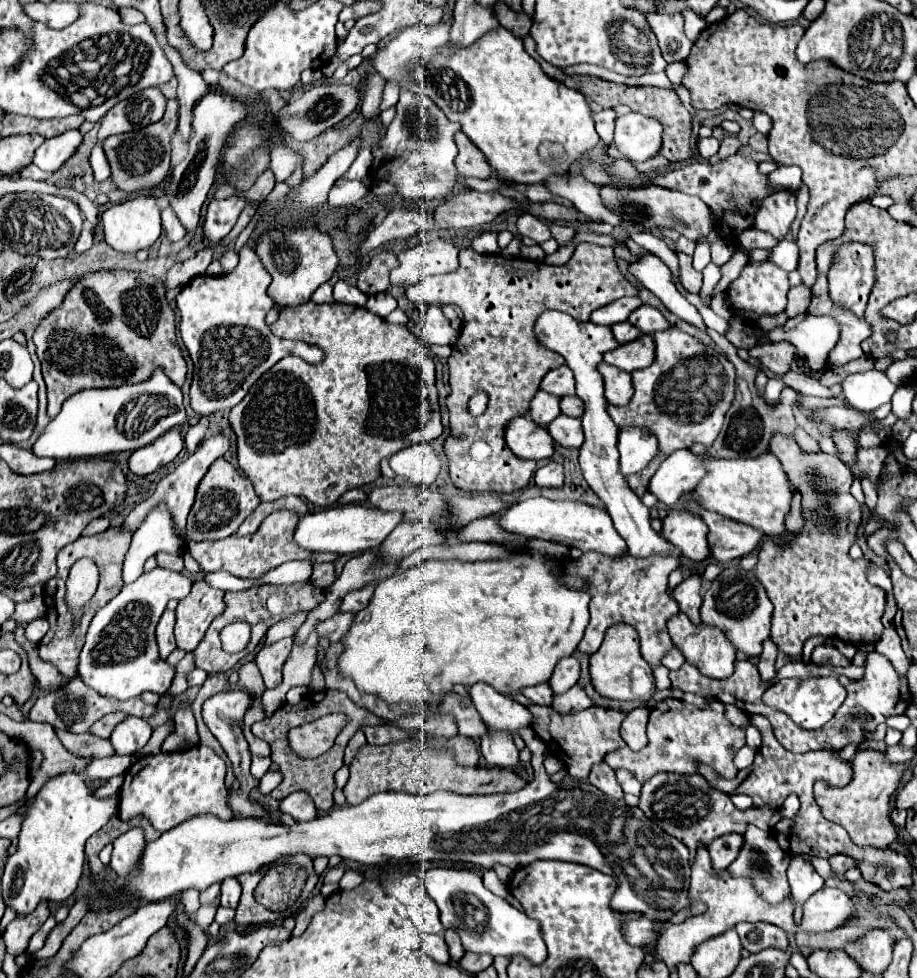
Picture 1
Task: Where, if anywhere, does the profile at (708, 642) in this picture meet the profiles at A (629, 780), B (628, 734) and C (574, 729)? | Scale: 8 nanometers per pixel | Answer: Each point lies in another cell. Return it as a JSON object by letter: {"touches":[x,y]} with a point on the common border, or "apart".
{"A":"apart","B":"apart","C":"apart"}

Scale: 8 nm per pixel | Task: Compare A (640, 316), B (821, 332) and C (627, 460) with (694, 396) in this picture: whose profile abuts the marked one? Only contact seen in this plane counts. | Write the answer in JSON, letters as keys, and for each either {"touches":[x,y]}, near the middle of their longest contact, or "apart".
{"A":{"touches":[660,330]},"B":"apart","C":{"touches":[646,431]}}

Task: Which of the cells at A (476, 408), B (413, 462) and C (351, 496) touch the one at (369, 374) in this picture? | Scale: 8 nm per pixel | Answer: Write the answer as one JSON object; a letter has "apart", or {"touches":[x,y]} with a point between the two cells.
{"A":"apart","B":{"touches":[398,450]},"C":{"touches":[344,493]}}

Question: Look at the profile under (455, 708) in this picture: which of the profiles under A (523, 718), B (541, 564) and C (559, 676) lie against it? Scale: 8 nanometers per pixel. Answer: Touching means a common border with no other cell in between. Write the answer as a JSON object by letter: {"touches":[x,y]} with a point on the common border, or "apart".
{"A":{"touches":[479,715]},"B":{"touches":[441,699]},"C":"apart"}

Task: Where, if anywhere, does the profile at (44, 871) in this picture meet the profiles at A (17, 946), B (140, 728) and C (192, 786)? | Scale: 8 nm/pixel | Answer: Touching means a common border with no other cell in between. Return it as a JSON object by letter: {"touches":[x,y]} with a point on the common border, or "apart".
{"A":{"touches":[35,907]},"B":{"touches":[124,755]},"C":{"touches":[130,766]}}

